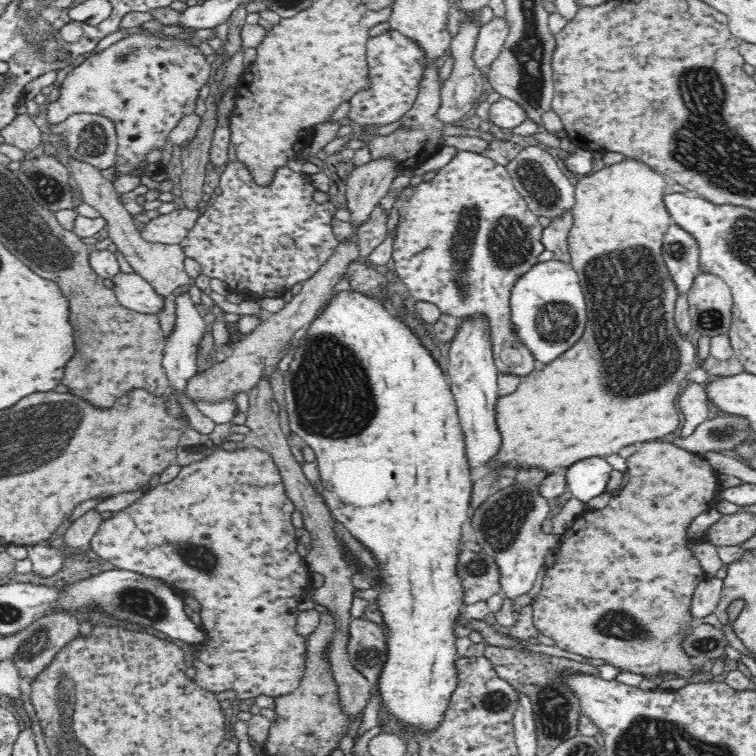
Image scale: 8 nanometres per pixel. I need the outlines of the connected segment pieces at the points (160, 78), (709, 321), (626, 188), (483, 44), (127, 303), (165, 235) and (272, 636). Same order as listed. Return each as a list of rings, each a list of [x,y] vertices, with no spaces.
[[[132,30],[132,34],[101,52],[93,52],[82,64],[72,69],[61,81],[57,100],[52,104],[47,101],[44,112],[46,122],[51,127],[78,113],[100,114],[112,120],[118,139],[116,163],[119,163],[119,177],[113,183],[119,194],[130,192],[140,184],[140,177],[131,176],[128,172],[140,164],[140,168],[145,168],[146,152],[154,146],[161,149],[166,135],[169,135],[180,118],[184,114],[195,112],[198,90],[210,80],[210,74],[214,74],[214,66],[206,63],[205,56],[198,47],[183,45],[183,40],[156,38],[148,31]]]
[[[698,271],[686,298],[696,332],[711,338],[728,333],[733,316],[733,296],[722,278],[708,271]]]
[[[626,158],[620,162],[604,167],[597,172],[580,176],[579,179],[575,186],[575,205],[571,208],[573,226],[568,236],[568,243],[570,243],[570,253],[572,253],[570,263],[574,267],[574,270],[580,274],[580,284],[584,286],[583,291],[585,302],[587,303],[587,326],[585,327],[582,339],[574,348],[570,348],[548,365],[538,366],[528,376],[519,376],[521,382],[514,392],[497,397],[495,404],[495,423],[498,433],[502,437],[502,442],[500,442],[498,452],[492,455],[491,459],[487,462],[487,466],[513,466],[516,472],[537,467],[544,474],[551,475],[558,468],[568,468],[574,462],[578,462],[583,458],[606,458],[610,454],[618,453],[625,446],[640,442],[655,441],[680,428],[680,418],[674,409],[674,400],[679,395],[682,380],[686,379],[686,375],[692,371],[692,364],[695,362],[695,350],[692,344],[686,342],[678,335],[678,329],[676,329],[674,321],[675,304],[678,294],[661,253],[665,232],[673,223],[672,215],[670,215],[670,211],[668,211],[668,207],[664,203],[664,196],[670,193],[668,185],[671,181],[665,175],[660,175],[659,172],[656,172],[656,170],[652,169],[644,161]]]
[[[494,15],[480,27],[478,40],[474,46],[474,63],[480,71],[485,73],[483,68],[490,67],[494,62],[503,47],[508,32],[510,32],[510,23],[506,16]]]
[[[118,272],[112,279],[114,293],[124,307],[140,314],[157,315],[164,311],[164,295],[158,294],[154,286],[138,273]]]
[[[174,210],[146,223],[141,232],[144,240],[160,244],[179,244],[195,225],[202,211]]]
[[[254,446],[232,451],[217,448],[212,454],[205,456],[198,462],[191,462],[181,467],[176,478],[173,478],[170,482],[145,490],[140,498],[126,506],[126,508],[111,512],[110,517],[103,519],[98,530],[92,535],[89,546],[91,552],[95,552],[96,556],[108,560],[110,564],[118,569],[129,570],[152,579],[159,579],[179,592],[188,594],[198,600],[201,606],[202,624],[200,626],[204,633],[208,635],[208,638],[204,642],[193,646],[196,649],[197,656],[199,656],[199,659],[196,662],[194,661],[194,667],[197,670],[194,680],[200,687],[204,687],[204,689],[213,693],[232,688],[237,692],[235,699],[249,702],[258,694],[275,697],[296,690],[305,667],[306,637],[298,634],[294,630],[294,625],[298,613],[300,613],[298,604],[312,590],[312,587],[310,570],[304,559],[296,551],[298,540],[294,535],[296,527],[292,525],[292,513],[294,511],[294,501],[288,497],[282,475],[268,452],[260,450],[260,448],[254,448]]]

